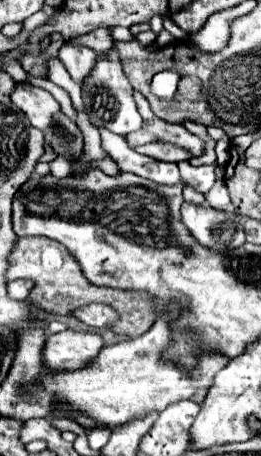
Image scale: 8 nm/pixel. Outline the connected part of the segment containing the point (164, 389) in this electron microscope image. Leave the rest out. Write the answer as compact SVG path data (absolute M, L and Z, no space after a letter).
M176 308L166 312L164 318L156 320L154 326L142 334L140 338L132 338L126 342L118 342L112 346L104 346L96 358L76 370L56 370L50 374L40 374L36 384L56 398L54 410L50 412L52 420L62 418L90 418L98 424L118 426L136 416L142 416L150 410L162 412L168 404L178 400L196 400L202 404L206 390L214 374L228 362L220 354L206 354L200 358L198 368L192 374L184 374L174 364L162 364L160 356L170 342L168 320L176 316Z

